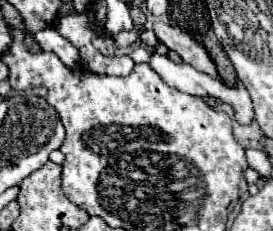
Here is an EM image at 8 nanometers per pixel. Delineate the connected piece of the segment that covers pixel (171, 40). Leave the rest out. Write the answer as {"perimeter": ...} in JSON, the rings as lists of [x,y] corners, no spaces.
{"perimeter":[[[164,23],[163,31],[157,34],[157,38],[169,50],[177,52],[183,58],[185,64],[189,64],[189,66],[193,66],[193,68],[209,74],[215,80],[221,80],[215,62],[211,60],[211,56],[207,54],[203,42],[197,36],[181,30],[179,26]]]}

